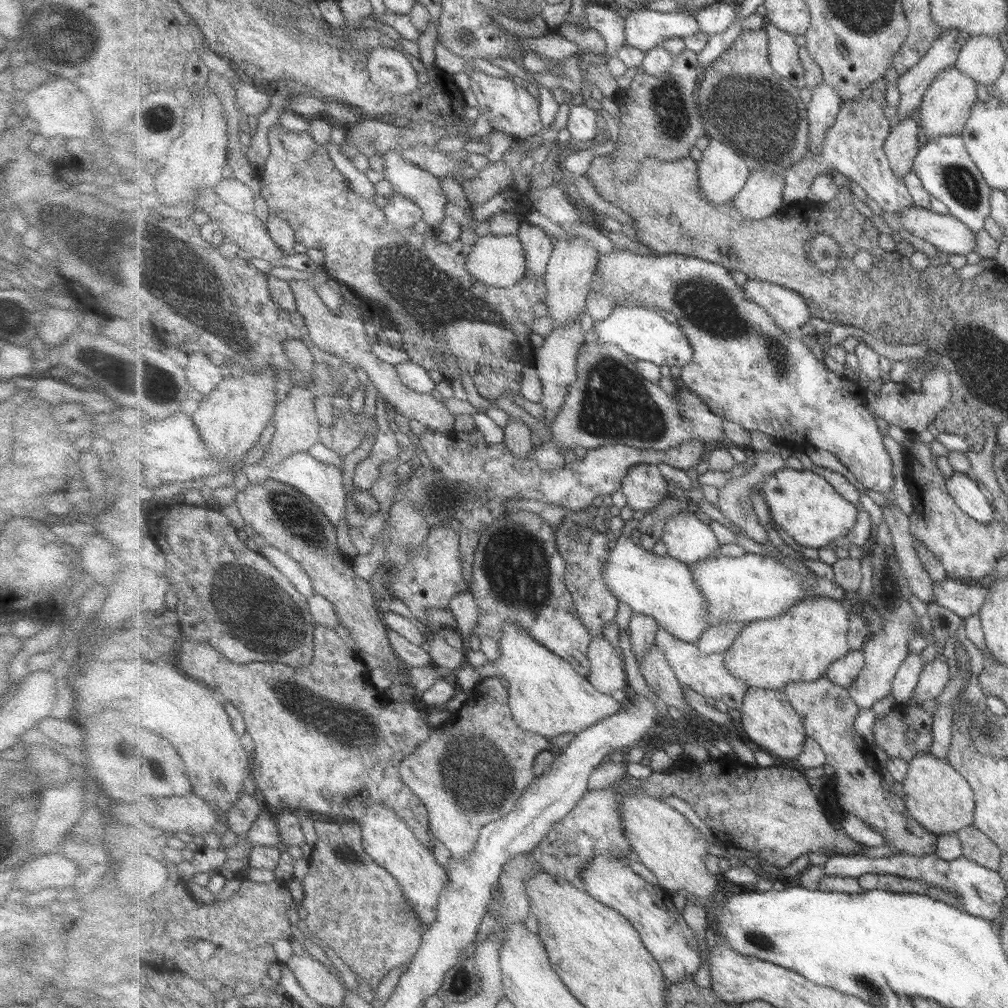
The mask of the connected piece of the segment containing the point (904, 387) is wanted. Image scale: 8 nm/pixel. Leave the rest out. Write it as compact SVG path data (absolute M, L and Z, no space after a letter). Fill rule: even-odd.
M939 364L924 373L920 392L915 392L905 382L895 383L885 378L877 388L867 388L866 393L868 406L875 416L879 416L888 424L896 425L903 431L919 433L927 429L937 414L949 404L952 390L947 369Z

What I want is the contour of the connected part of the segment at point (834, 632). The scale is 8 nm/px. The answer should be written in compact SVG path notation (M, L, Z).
M815 597L798 602L797 605L791 607L785 614L782 614L781 616L744 625L744 627L741 629L741 632L739 633L739 636L737 636L737 638L733 641L733 644L729 647L729 650L724 652L726 657L726 665L729 667L730 673L733 674L735 678L746 682L747 687L750 688L784 691L785 687L790 685L792 682L811 682L819 680L821 677L826 676L827 669L829 669L835 661L838 661L840 658L845 657L847 653L851 652L850 643L848 642L850 615L851 609L847 603L844 601L839 601L838 599L829 597Z

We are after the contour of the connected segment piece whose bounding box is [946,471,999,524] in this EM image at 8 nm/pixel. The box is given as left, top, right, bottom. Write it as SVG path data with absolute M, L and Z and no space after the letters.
M954 471L946 482L955 504L969 516L982 523L992 523L998 520L998 514L991 506L991 502L981 492L976 479L968 474Z

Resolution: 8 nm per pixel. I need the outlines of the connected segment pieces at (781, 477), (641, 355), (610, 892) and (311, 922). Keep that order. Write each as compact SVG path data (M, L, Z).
M786 467L767 475L761 486L761 496L770 510L772 523L803 547L818 550L827 547L835 538L847 536L857 524L858 506L845 499L823 475L813 470Z
M619 306L614 309L609 318L594 321L597 341L601 344L618 345L627 355L637 360L653 362L660 366L675 366L681 370L688 366L694 358L689 337L683 332L682 326L667 322L663 312L647 306L627 308Z
M609 853L595 857L582 870L583 889L605 906L626 915L634 923L647 950L651 951L662 966L667 983L686 981L687 978L692 978L701 966L701 952L696 934L687 924L686 918L683 918L682 912L670 905L670 893L658 884L641 878L629 866L630 860L631 858L616 857Z
M313 820L313 828L316 831L316 844L312 849L309 856L309 872L302 879L304 884L304 895L303 906L306 909L307 918L304 920L306 923L306 930L311 934L317 936L317 938L323 940L334 953L356 974L356 978L364 980L367 985L371 985L373 988L377 988L383 978L389 975L389 972L394 968L399 968L399 966L408 966L412 961L415 954L418 953L419 947L422 945L422 936L426 932L426 928L423 926L423 922L416 915L416 910L412 907L412 904L408 901L406 894L404 893L403 887L399 884L396 878L393 878L387 870L383 870L383 866L375 864L373 858L367 854L367 851L363 848L363 836L362 836L362 826L357 821L338 821L336 823L327 823L317 820Z

